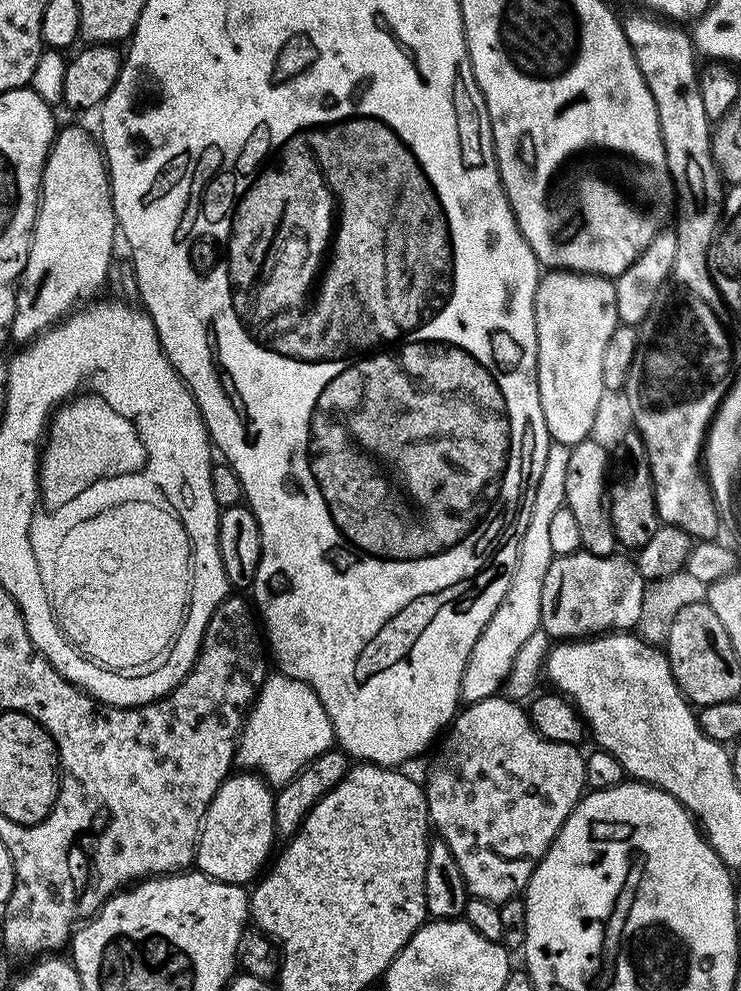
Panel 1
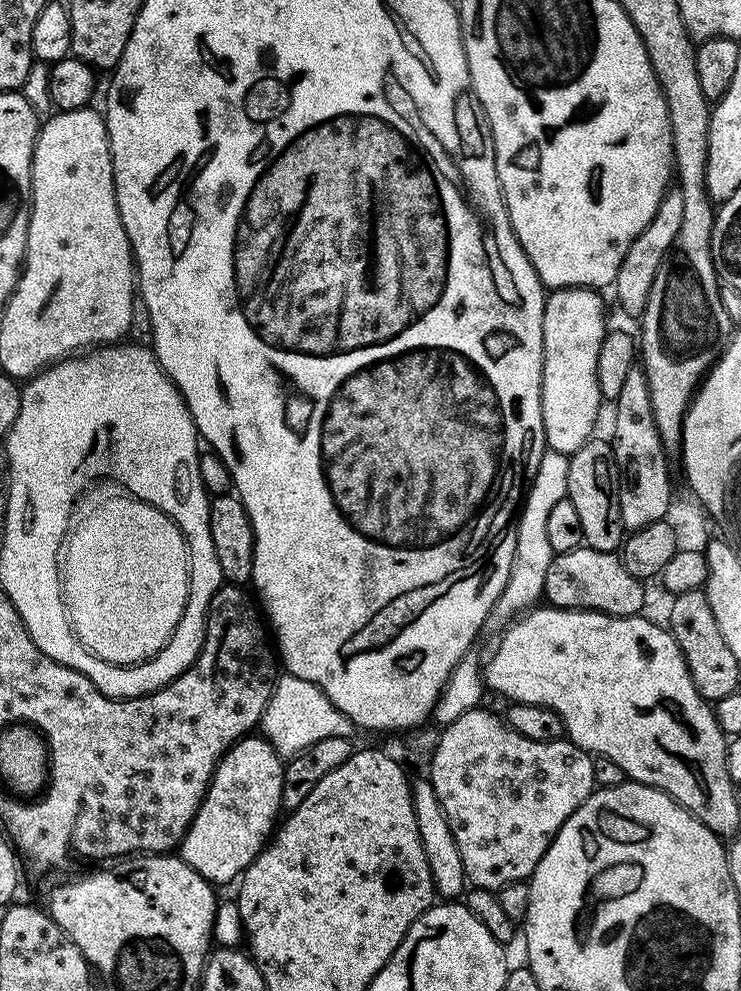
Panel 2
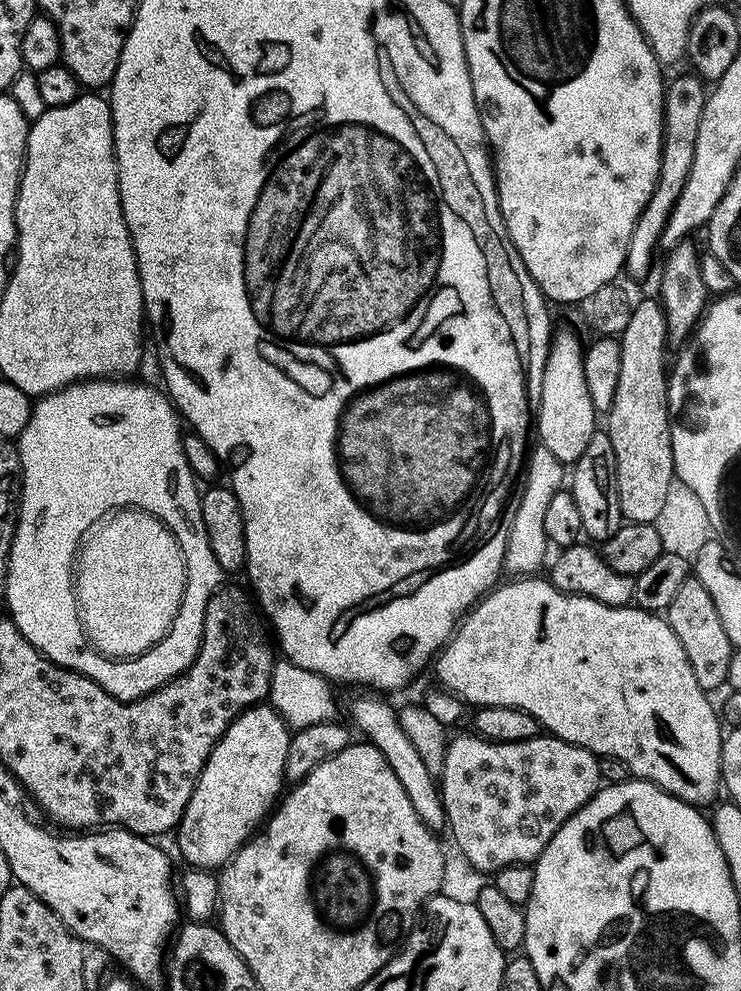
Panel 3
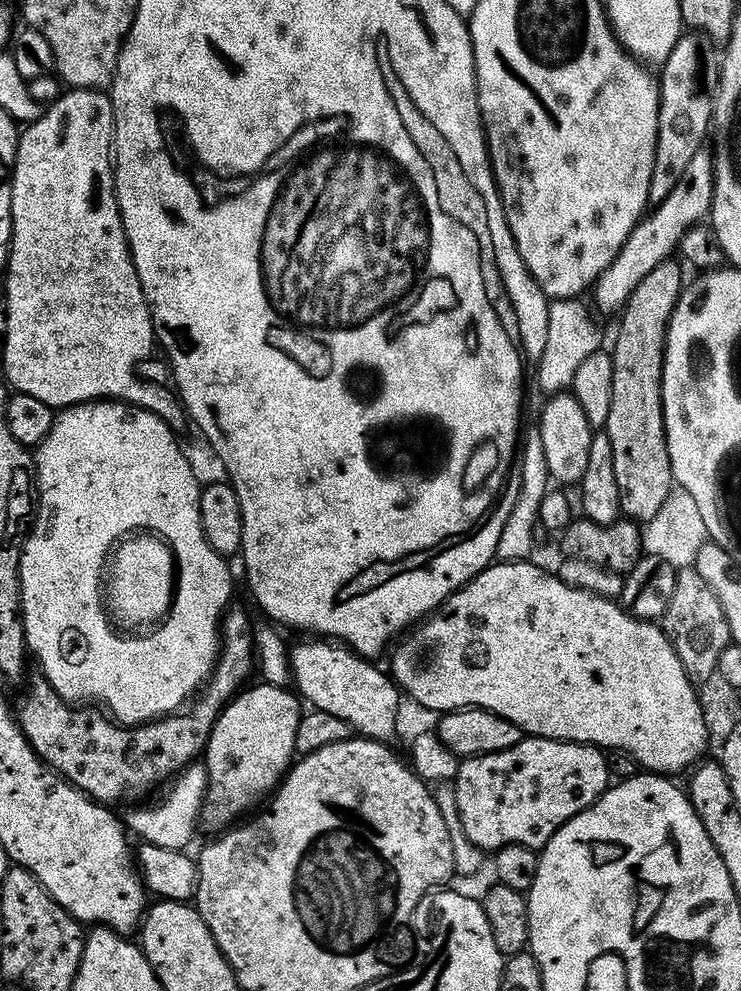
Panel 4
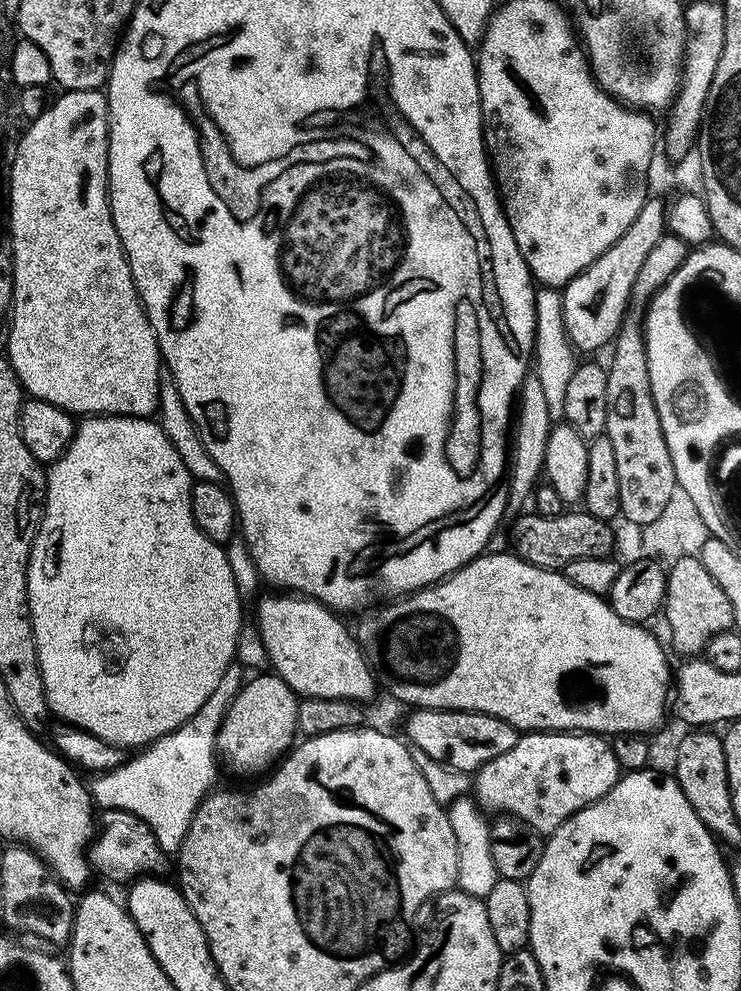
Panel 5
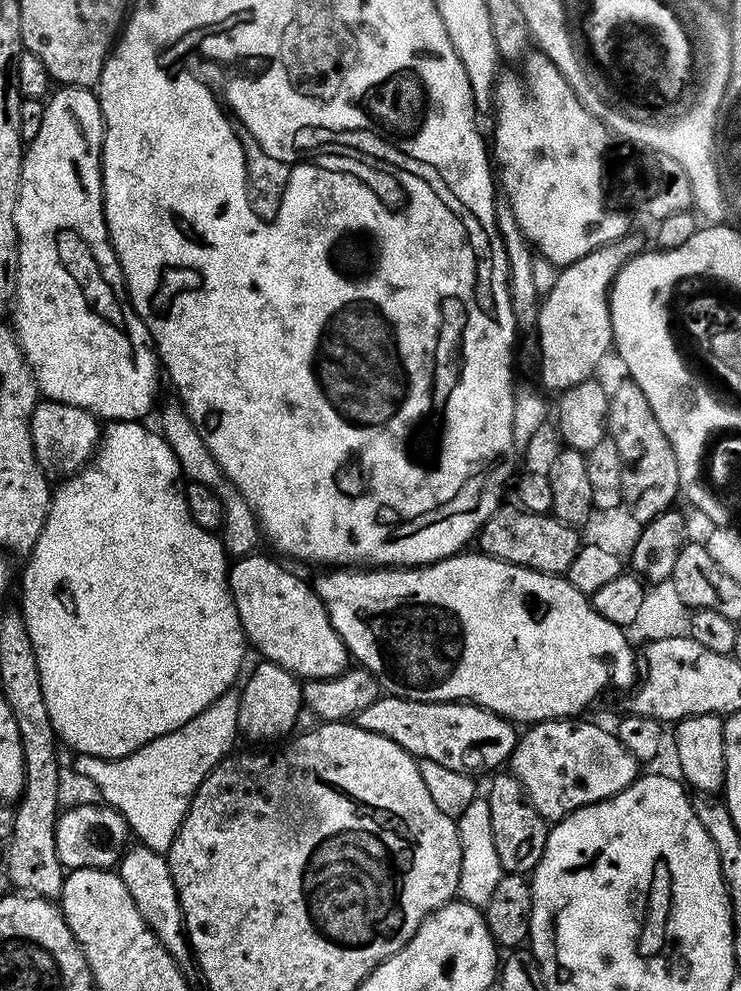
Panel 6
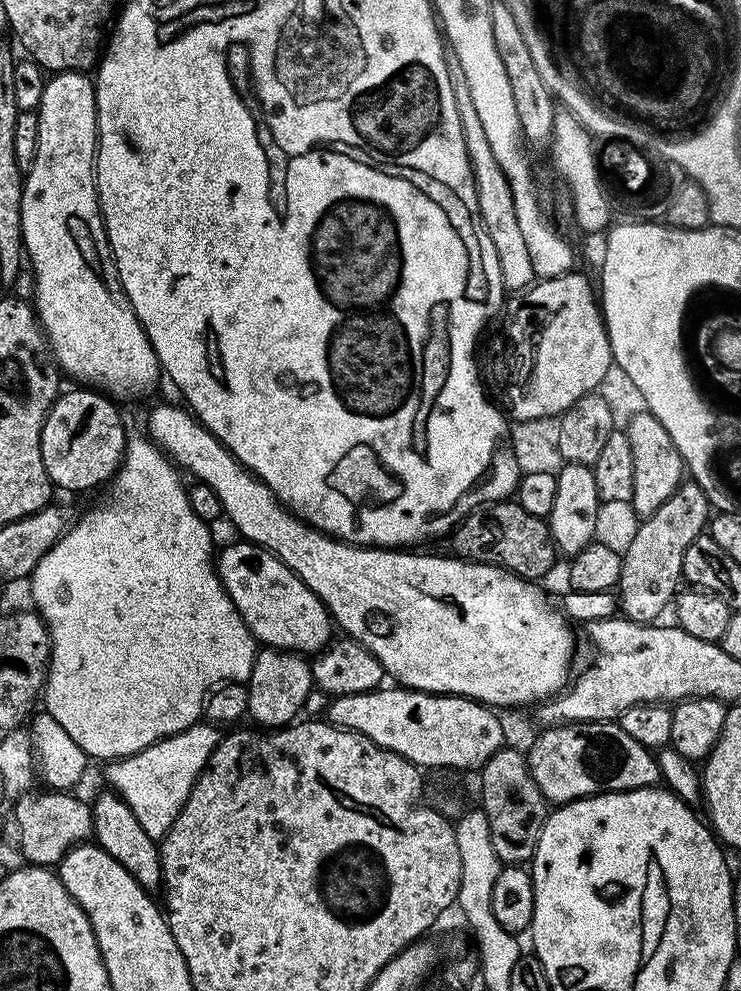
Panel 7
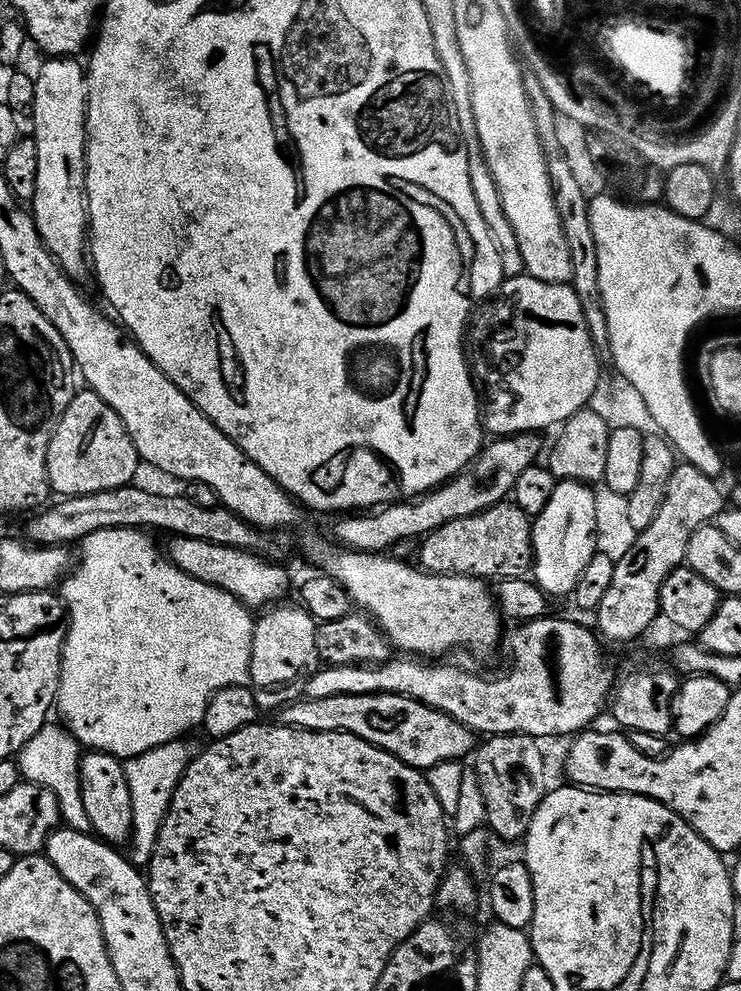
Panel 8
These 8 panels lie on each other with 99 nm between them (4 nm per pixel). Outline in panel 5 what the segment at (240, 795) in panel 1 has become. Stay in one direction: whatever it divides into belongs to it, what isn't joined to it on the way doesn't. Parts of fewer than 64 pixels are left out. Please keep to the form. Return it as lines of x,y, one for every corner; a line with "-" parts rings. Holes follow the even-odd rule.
264,674
253,675
256,677
241,687
230,710
226,710
226,718
216,739
219,763
240,776
259,777
267,773
293,747
298,736
296,719
300,700
296,691
281,676
260,675

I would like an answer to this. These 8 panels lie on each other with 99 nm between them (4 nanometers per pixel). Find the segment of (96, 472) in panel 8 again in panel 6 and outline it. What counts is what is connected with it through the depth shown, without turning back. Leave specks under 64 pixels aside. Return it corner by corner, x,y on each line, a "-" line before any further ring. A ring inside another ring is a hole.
47,398
37,403
30,422
30,438
34,446
36,461
52,478
75,476
96,455
101,435
101,421
92,413
78,406
70,406

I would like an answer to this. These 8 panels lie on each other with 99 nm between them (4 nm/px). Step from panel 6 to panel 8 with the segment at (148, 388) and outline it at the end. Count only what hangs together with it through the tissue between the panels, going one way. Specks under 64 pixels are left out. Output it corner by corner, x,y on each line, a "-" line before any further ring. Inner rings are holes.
48,58
45,59
45,64
41,66
40,73
35,73
34,79
36,85
34,86
34,102
32,103
32,110
30,119
32,119
33,128
30,128
31,135
36,138
36,145
38,146
38,178
34,178
34,194
30,201
30,211
32,220
36,224
38,234
42,238
42,242
46,246
46,250
50,250
50,254
60,263
60,269
64,271
64,275
69,278
77,278
90,268
90,257
86,251
86,241
88,238
88,200
84,197
84,150
86,147
86,133
84,130
84,123
88,117
88,85
86,83
86,72
82,67
81,61
76,58

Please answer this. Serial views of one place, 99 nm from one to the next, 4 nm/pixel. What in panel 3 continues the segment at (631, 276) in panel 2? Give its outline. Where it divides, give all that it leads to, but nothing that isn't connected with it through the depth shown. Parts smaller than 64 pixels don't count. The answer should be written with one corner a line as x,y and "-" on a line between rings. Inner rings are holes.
687,74
688,76
676,76
667,81
664,93
664,137
662,138
662,150
660,151
660,173
658,182
654,186
654,194
650,194
650,202
638,214
638,222
634,226
634,234
630,234
630,246
626,250
624,259
624,272
632,275
634,279
640,280
652,268
652,255
660,248
660,235
666,230
666,222
674,210
674,202
682,194
682,188
686,186
686,178
690,178
690,166
694,162
694,142
698,142
698,122
702,122
702,110
706,99
706,84
699,76

